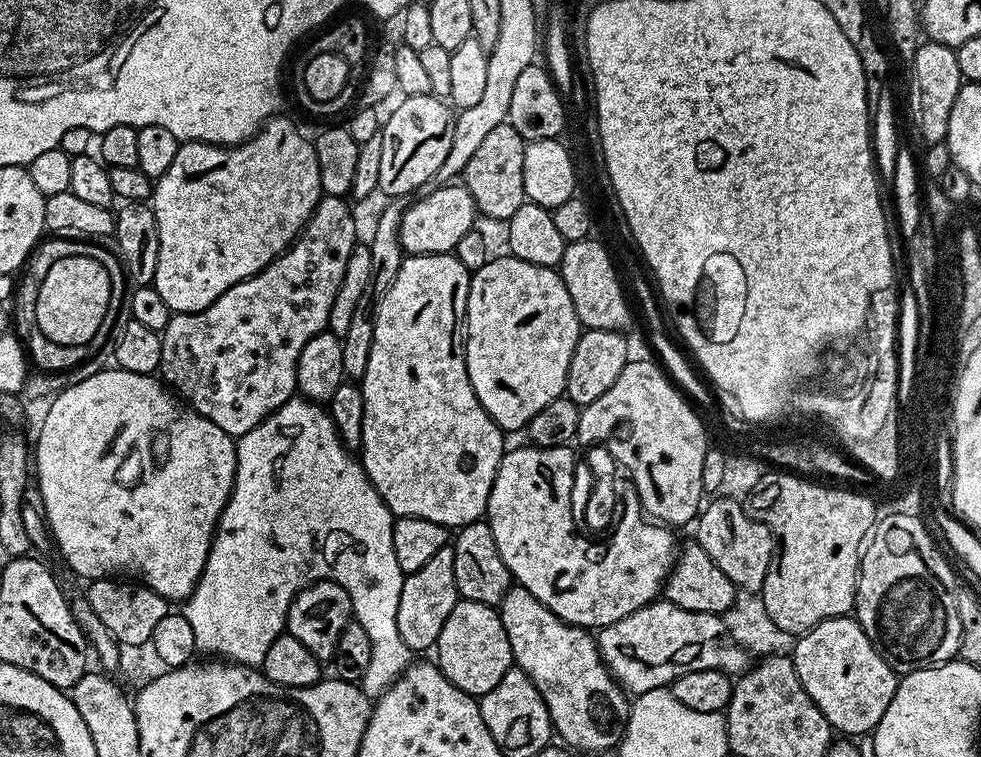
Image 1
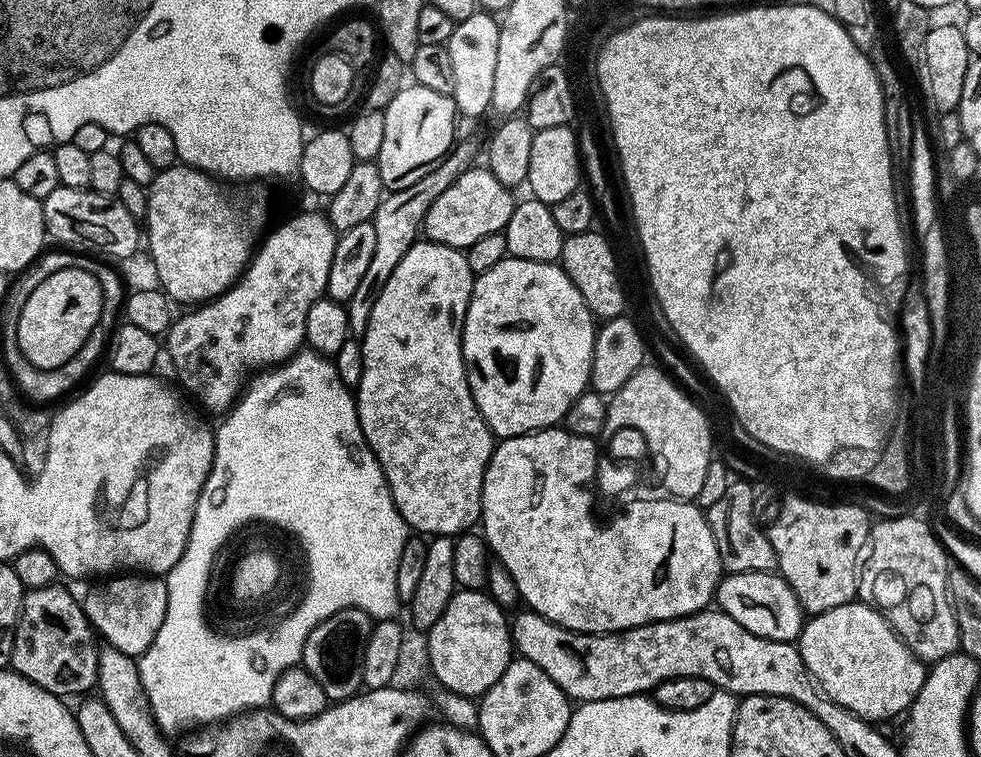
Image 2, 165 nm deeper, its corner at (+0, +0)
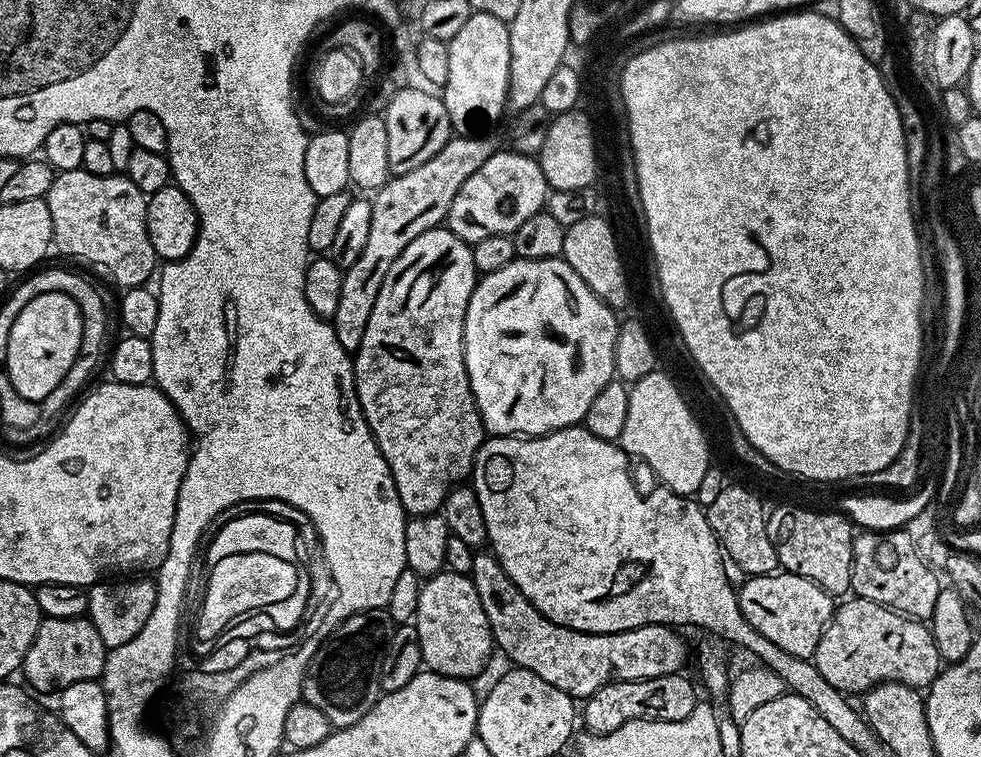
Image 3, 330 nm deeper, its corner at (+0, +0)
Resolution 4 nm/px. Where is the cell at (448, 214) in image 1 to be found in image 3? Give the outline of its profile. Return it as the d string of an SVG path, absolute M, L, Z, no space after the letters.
M497 150L493 156L486 158L486 162L482 162L482 167L474 174L470 174L470 178L466 178L466 182L462 182L462 190L458 190L458 194L454 194L454 202L448 211L446 227L459 240L465 240L470 246L477 244L482 238L490 238L490 234L511 236L518 230L518 226L522 226L522 222L526 222L526 218L538 214L545 207L550 189L542 174L539 159L515 150L507 151Z

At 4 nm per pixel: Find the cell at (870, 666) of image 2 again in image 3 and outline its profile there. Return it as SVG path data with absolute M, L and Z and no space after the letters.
M851 599L833 611L832 620L818 642L814 663L822 678L845 694L863 694L875 684L891 680L911 688L927 689L942 671L931 627L878 602Z

